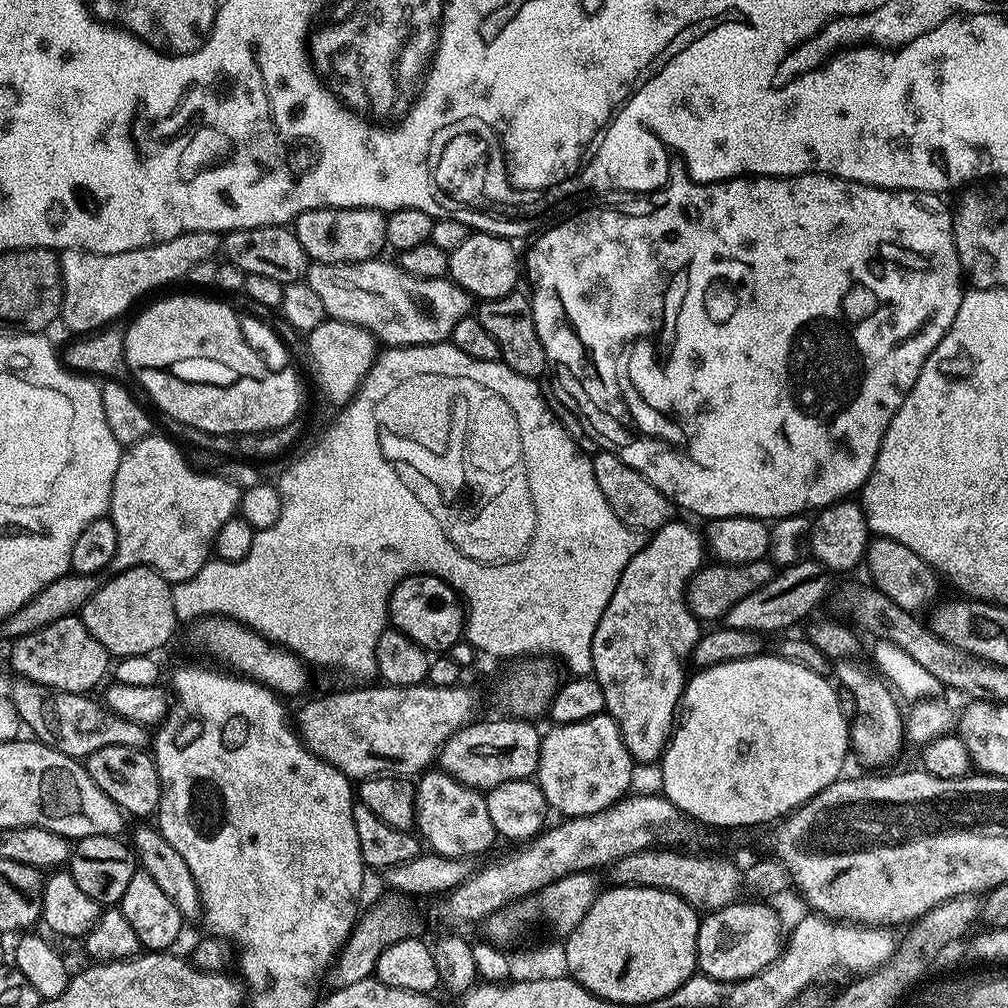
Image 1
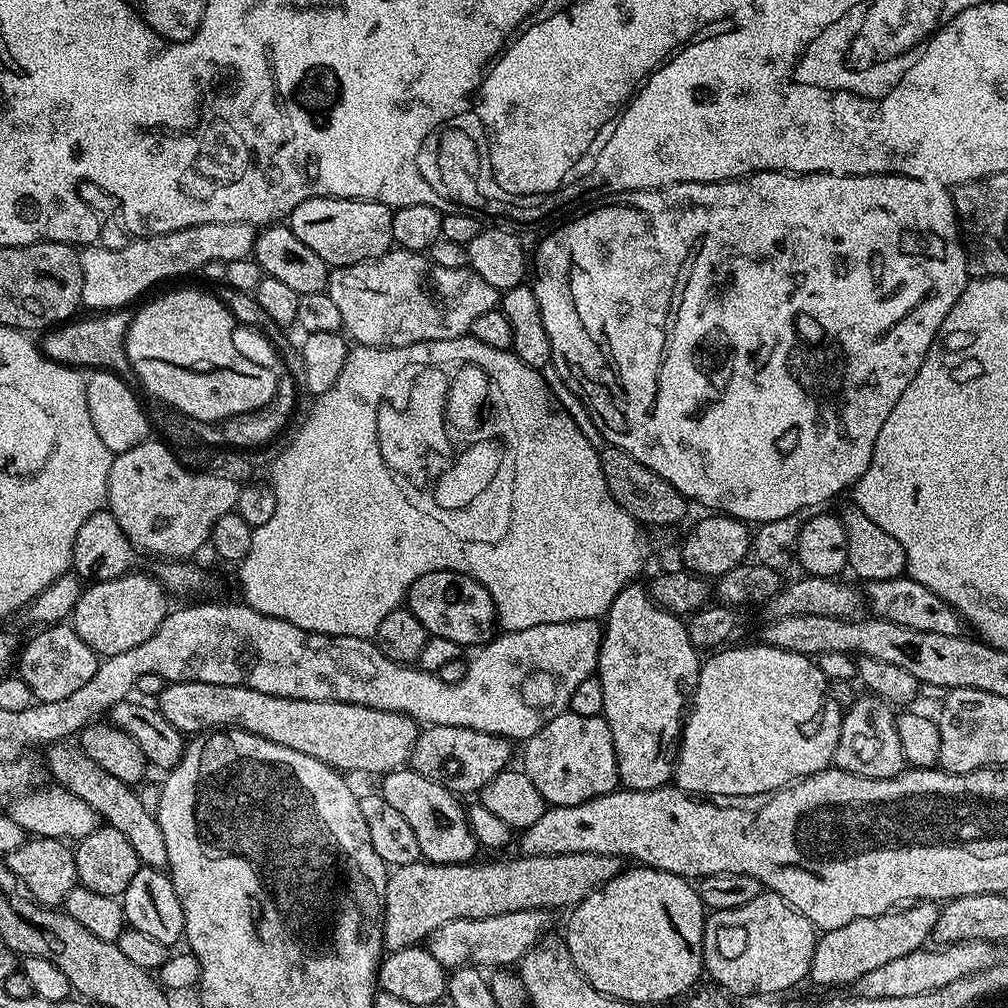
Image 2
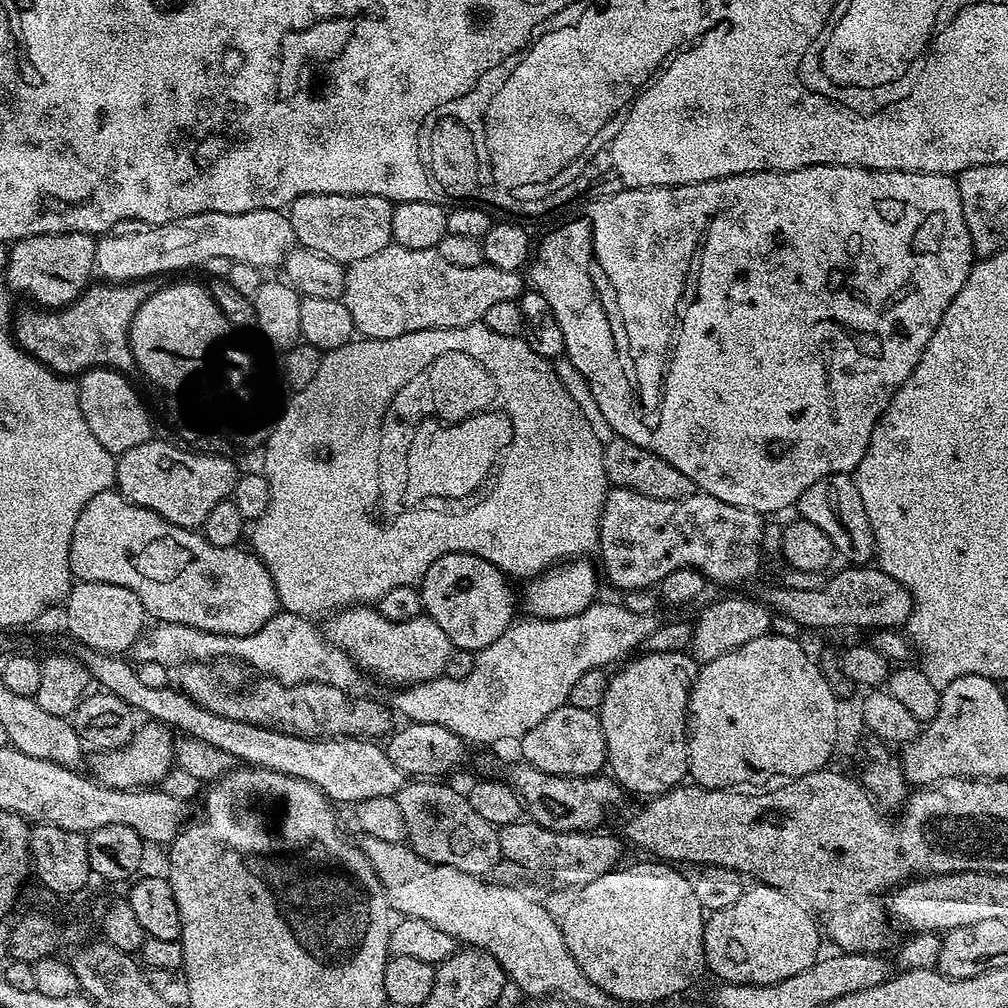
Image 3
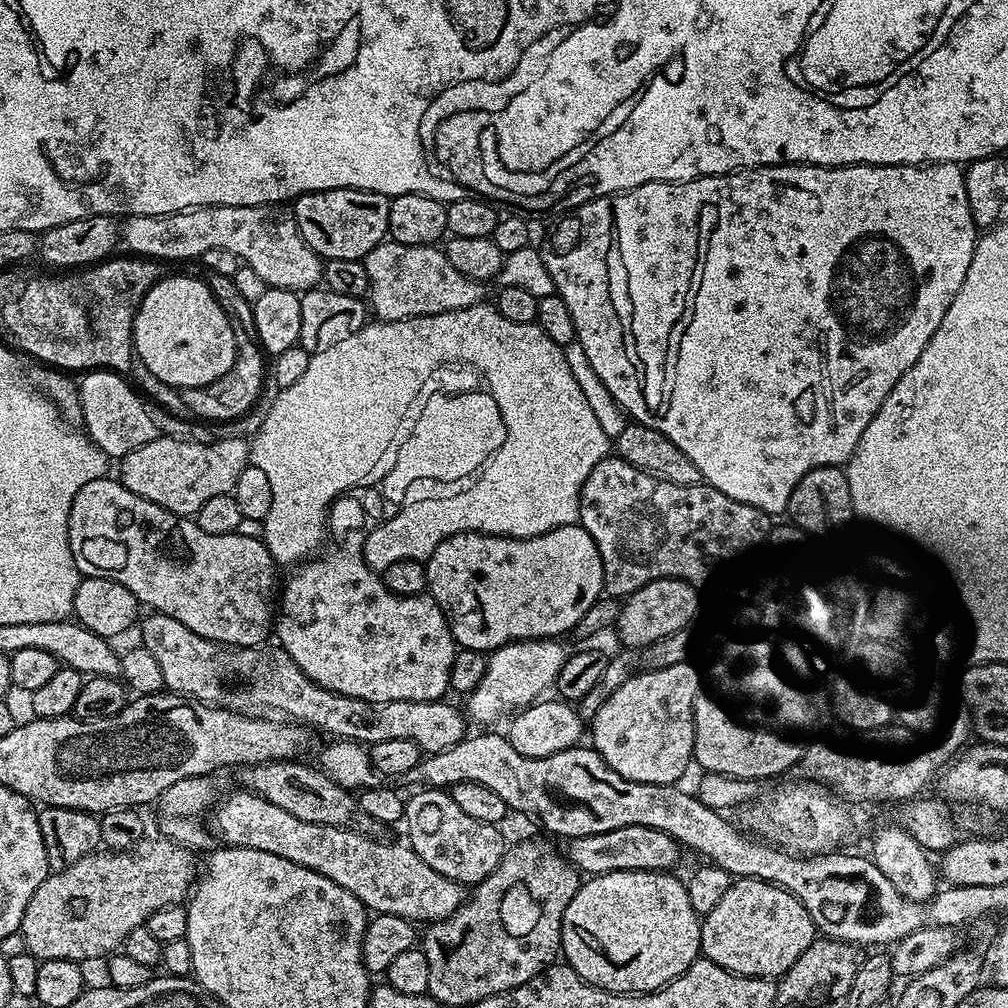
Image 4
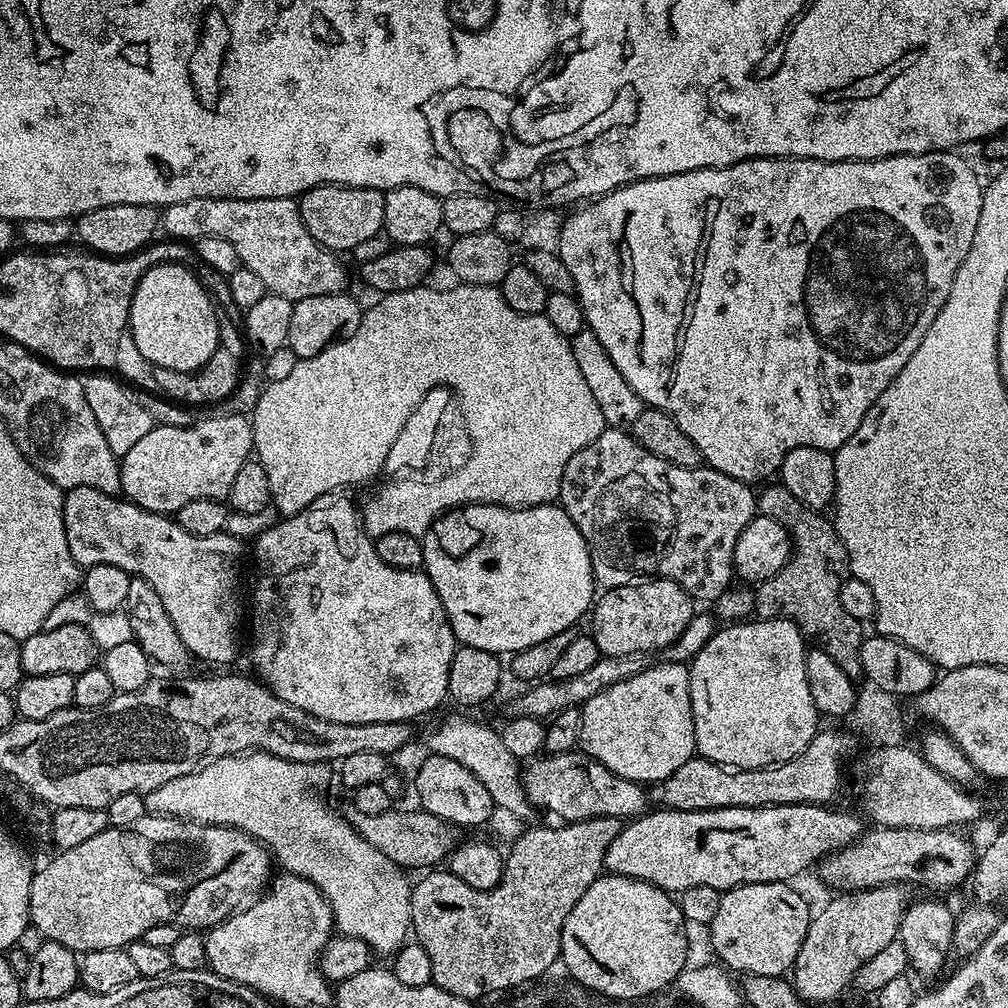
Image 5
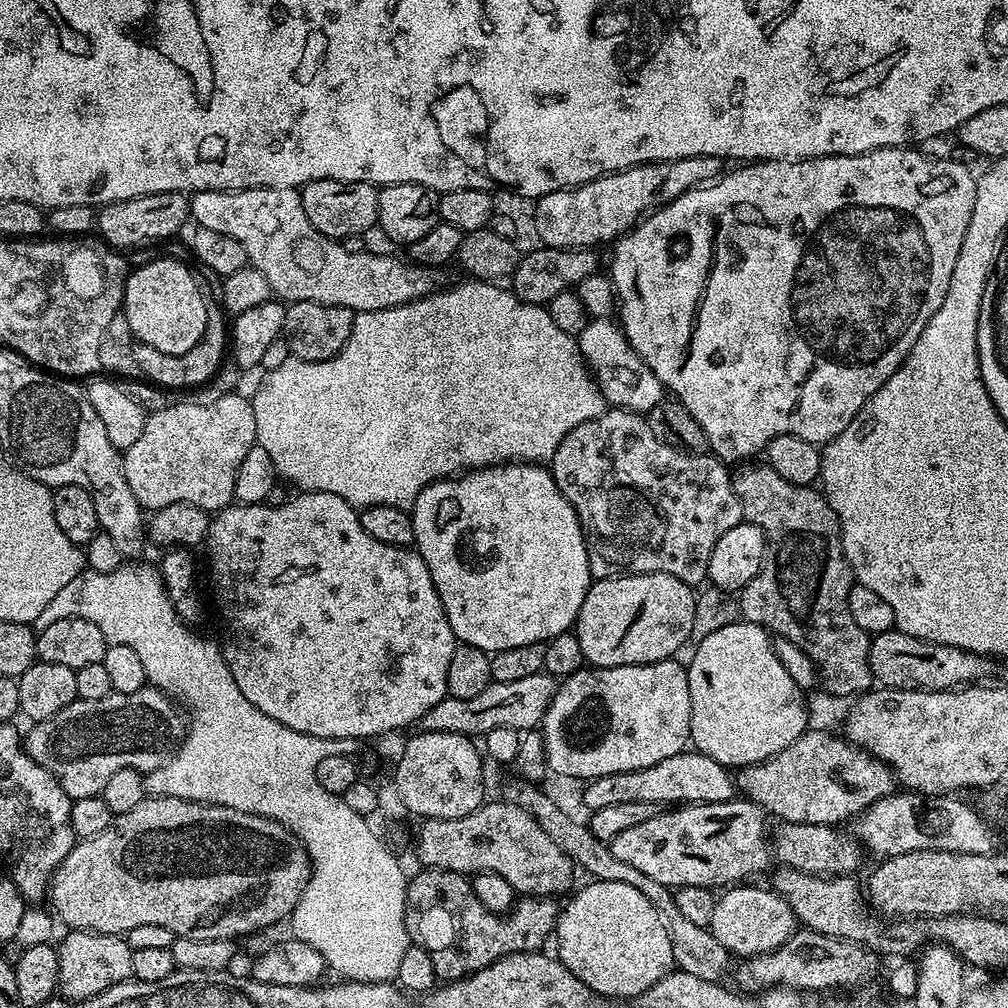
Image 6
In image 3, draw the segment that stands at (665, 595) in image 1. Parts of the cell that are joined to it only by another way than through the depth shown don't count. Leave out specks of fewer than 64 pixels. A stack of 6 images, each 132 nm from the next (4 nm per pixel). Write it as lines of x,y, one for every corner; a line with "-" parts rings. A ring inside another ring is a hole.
651,650
645,651
645,656
640,656
637,660
629,659
623,665
624,669
621,670
617,676
613,675
608,681
608,689
606,690
606,698
598,709
600,718
600,725
602,726
602,734
606,742
606,764
610,769
610,775
625,793
631,794
632,792
639,798
651,798
654,796
661,796
662,793
670,791
672,788
683,785
686,777
688,776
688,738
689,733
686,729
690,724
690,713
688,710
688,697
692,691
692,681
696,678
698,671
698,664
695,659
688,652
654,652

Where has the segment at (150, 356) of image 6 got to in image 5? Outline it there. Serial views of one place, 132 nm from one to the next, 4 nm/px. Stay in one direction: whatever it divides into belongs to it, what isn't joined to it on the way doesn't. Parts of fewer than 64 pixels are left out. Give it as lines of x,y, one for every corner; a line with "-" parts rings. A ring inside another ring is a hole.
226,314
221,315
220,341
214,350
214,354
210,354
210,362
203,364
193,372
154,367
156,392
175,403
185,406
193,406
192,404
220,404
227,396
229,399
235,393
236,387
240,385
240,381
245,375
244,348
246,349
246,340
238,327
237,321
235,324

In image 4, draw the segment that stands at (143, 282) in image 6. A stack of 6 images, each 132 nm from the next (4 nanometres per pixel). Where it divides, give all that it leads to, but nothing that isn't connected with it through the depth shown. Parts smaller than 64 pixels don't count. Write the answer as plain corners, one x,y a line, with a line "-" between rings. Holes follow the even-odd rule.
165,275
146,294
146,298
140,304
140,309
136,312
136,321
132,327
132,342
134,349
140,356
140,361
154,374
154,378
162,378
177,390
185,388
197,388
206,386
230,366
234,366
236,357
236,328
228,321
228,316
224,313
222,305
216,301
216,296
200,280
195,280
192,276
172,276

